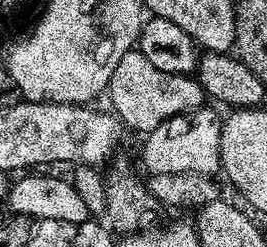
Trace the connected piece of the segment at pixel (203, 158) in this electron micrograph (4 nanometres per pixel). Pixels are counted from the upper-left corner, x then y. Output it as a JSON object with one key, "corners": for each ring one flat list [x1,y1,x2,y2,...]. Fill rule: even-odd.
{"corners":[[202,105,193,111,165,119,157,128,144,136,145,148,141,151,141,159,145,162,146,172,155,174,195,174,216,176,221,171,221,125,222,116,212,111,209,105]]}

